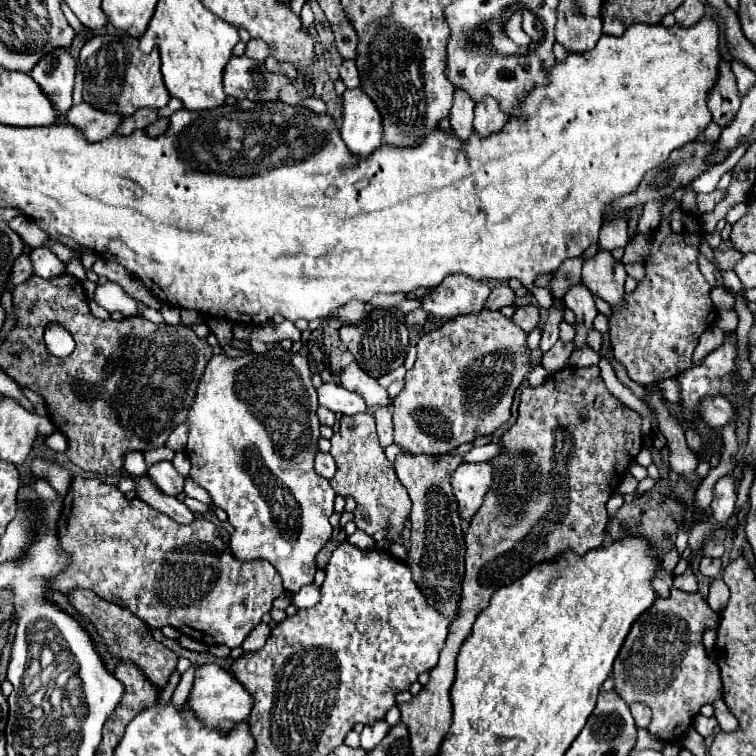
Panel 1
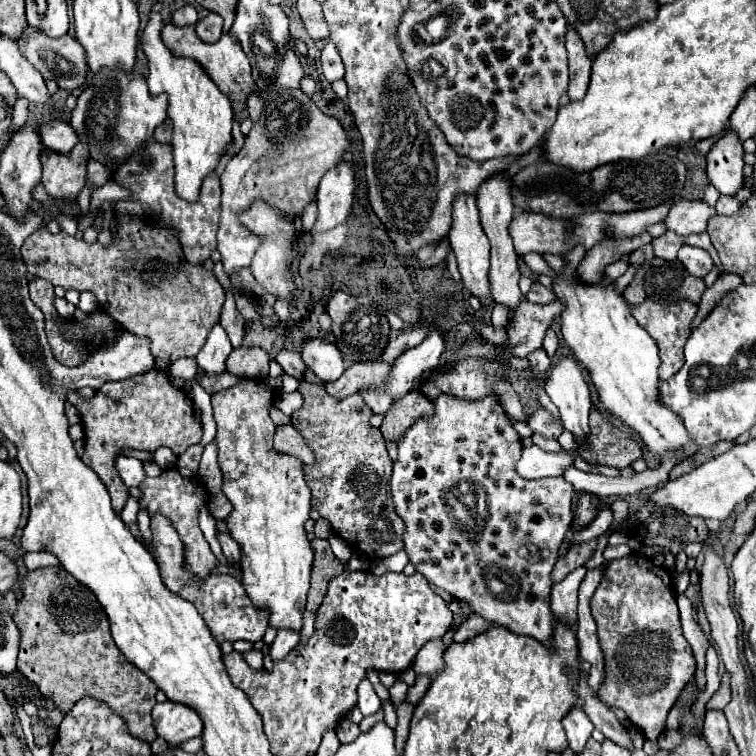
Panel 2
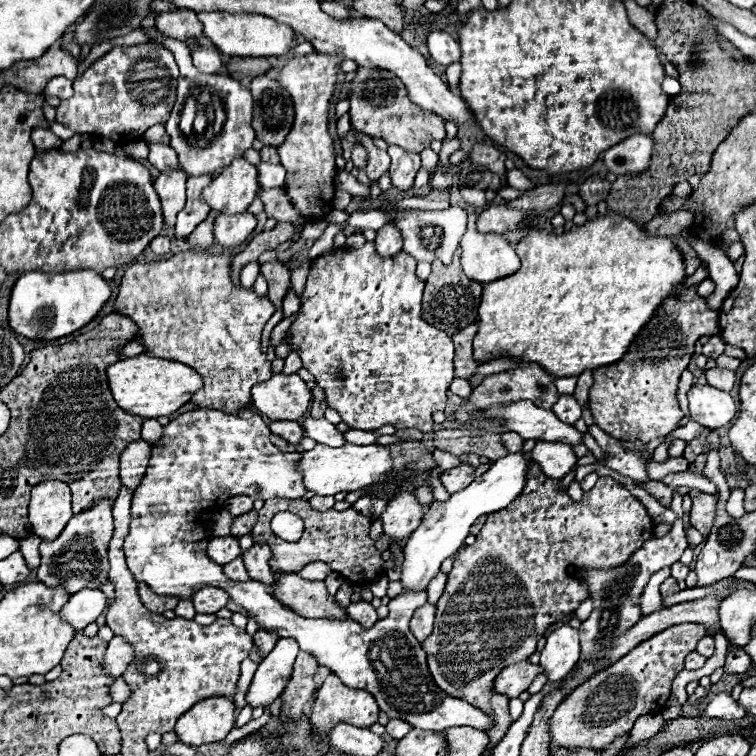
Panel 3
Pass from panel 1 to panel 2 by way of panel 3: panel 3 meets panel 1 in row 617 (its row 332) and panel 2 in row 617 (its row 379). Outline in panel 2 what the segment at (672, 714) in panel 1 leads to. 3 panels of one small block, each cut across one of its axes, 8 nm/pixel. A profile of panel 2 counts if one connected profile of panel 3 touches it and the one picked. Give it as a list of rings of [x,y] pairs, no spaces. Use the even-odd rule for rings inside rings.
[[[630,554],[626,558],[612,560],[590,600],[590,608],[598,626],[598,640],[606,662],[606,680],[600,688],[600,700],[612,708],[622,708],[630,722],[638,726],[648,740],[656,740],[666,728],[666,716],[678,700],[678,694],[696,672],[692,648],[686,642],[680,626],[680,614],[672,590],[672,574],[668,568],[656,566],[642,554]]]

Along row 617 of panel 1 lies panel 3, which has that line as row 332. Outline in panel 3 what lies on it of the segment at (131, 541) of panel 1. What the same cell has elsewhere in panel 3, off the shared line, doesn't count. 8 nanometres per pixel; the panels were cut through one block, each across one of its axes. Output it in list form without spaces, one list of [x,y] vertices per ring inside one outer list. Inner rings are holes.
[[[204,250],[178,252],[172,258],[160,262],[132,264],[120,282],[114,312],[124,314],[138,324],[138,334],[134,340],[144,344],[144,354],[170,358],[198,370],[204,386],[192,394],[194,404],[200,408],[238,412],[250,404],[250,388],[272,378],[270,360],[262,352],[262,330],[276,308],[268,298],[260,298],[252,290],[234,286],[230,264],[232,256],[210,254]]]

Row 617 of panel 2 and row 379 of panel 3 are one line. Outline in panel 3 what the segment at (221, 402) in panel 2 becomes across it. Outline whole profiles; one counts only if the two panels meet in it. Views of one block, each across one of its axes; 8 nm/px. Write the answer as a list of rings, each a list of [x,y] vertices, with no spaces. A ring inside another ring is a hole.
[[[274,374],[270,380],[252,386],[252,404],[268,420],[300,420],[308,412],[310,398],[312,394],[298,374]]]

